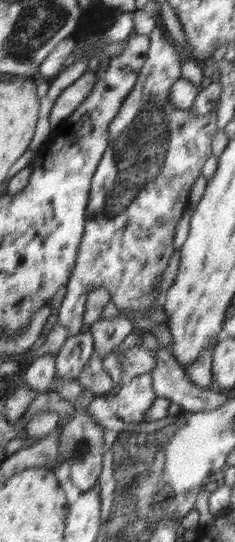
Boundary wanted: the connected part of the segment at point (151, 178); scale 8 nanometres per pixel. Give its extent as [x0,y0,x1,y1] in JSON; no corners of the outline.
[58,28,218,335]

